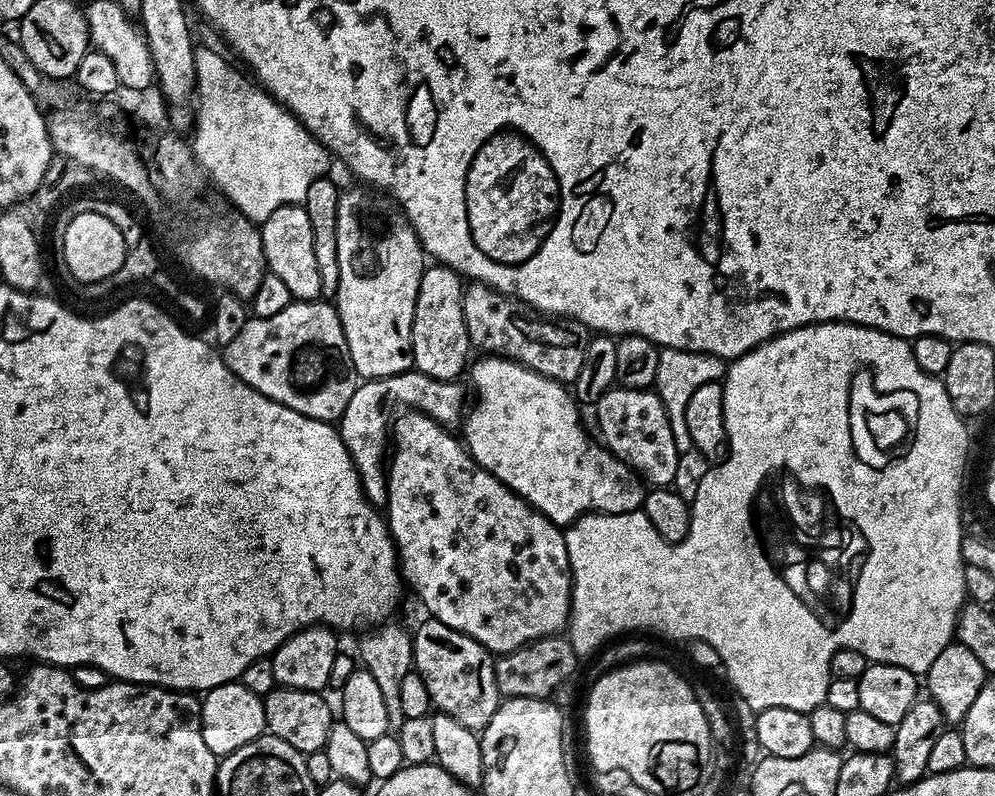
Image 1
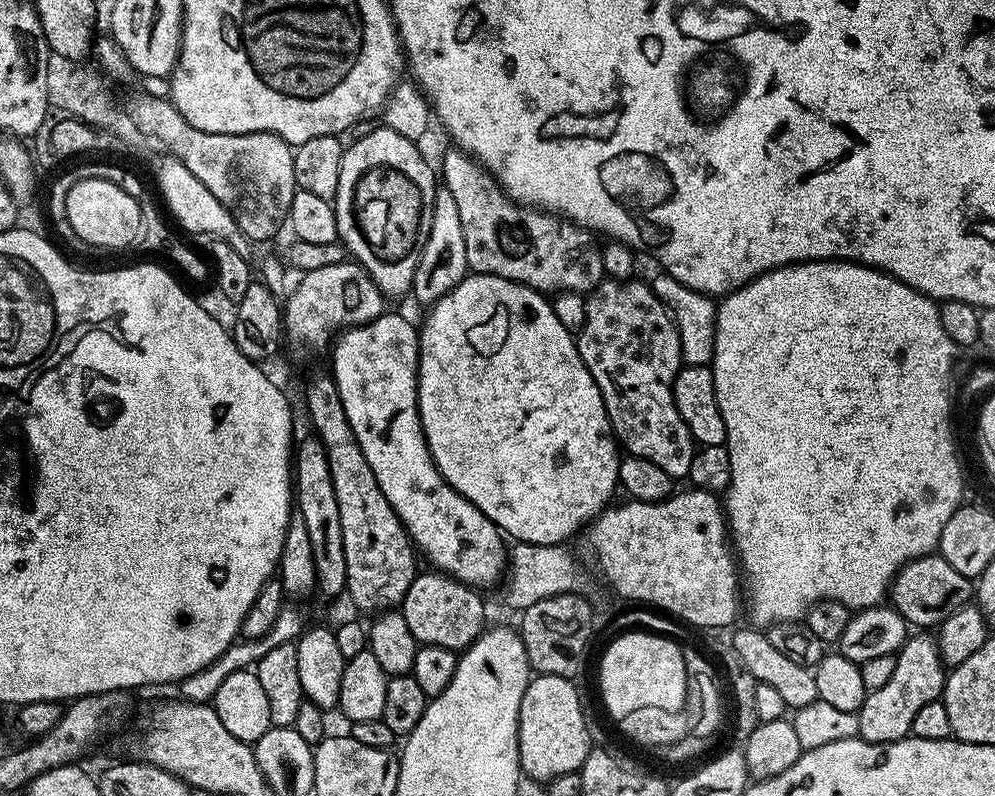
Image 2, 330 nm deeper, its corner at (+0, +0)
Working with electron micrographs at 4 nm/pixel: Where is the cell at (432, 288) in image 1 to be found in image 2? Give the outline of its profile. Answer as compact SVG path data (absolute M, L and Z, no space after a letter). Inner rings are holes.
M437 187L434 198L434 218L430 218L430 238L426 238L426 246L422 246L422 254L418 258L418 266L414 270L411 295L416 295L416 300L423 306L437 304L447 292L454 290L458 282L469 275L470 269L466 262L466 241L462 239L462 222L458 218L458 205L454 203L454 197L446 187Z

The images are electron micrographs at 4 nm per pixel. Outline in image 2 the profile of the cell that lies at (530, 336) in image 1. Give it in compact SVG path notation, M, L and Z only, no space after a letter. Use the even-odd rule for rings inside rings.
M455 146L449 147L449 149L449 152L444 156L444 176L442 172L442 184L443 187L450 190L450 194L454 197L454 203L458 205L458 218L462 222L462 239L466 241L466 262L473 273L482 276L506 278L510 282L525 284L527 288L533 288L534 291L543 292L545 294L559 294L562 292L587 294L591 292L593 288L600 285L601 280L605 279L606 276L603 270L602 248L599 243L596 245L597 237L593 235L589 229L580 227L580 225L574 223L572 220L565 220L564 217L557 216L554 212L546 212L542 208L533 208L526 204L516 203L516 201L496 183L496 179L485 170L483 164L479 164L479 162L472 159L467 152L462 152Z

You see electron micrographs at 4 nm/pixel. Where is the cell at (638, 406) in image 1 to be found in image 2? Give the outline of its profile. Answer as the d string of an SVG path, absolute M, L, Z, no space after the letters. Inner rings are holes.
M605 278L598 287L587 293L586 318L576 336L578 354L602 394L606 414L612 423L612 434L619 447L627 455L654 462L654 466L666 470L666 474L673 478L684 478L690 470L694 441L690 430L686 430L686 422L682 422L682 414L678 414L672 397L672 383L682 367L679 332L676 322L672 320L672 313L655 296L651 283L644 281L643 284L638 279Z

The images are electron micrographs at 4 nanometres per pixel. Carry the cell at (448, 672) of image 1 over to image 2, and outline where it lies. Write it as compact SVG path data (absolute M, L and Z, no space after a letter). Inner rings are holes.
M435 570L421 571L410 582L410 590L406 590L402 611L406 618L406 626L410 626L410 634L414 634L417 645L444 646L459 653L468 648L485 631L484 600L479 591L471 584L455 580Z

